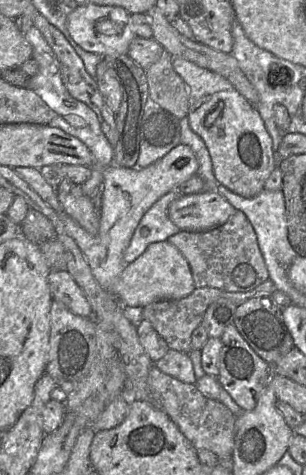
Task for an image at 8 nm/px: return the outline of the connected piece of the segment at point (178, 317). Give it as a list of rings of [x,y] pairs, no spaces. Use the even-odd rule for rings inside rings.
[[[269,279],[249,292],[226,292],[209,287],[195,288],[190,295],[182,299],[159,300],[150,303],[141,309],[140,319],[148,320],[158,334],[167,342],[170,349],[188,354],[192,350],[192,333],[202,323],[207,308],[214,301],[220,298],[226,298],[238,306],[251,298],[269,296],[275,290],[274,283]]]

